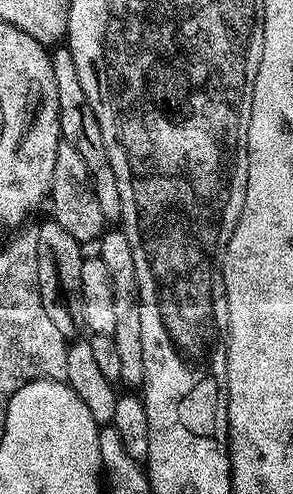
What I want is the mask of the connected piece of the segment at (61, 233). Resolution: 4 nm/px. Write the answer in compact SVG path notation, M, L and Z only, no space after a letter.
M45 219L38 225L38 291L42 295L42 307L46 307L46 316L62 331L65 339L72 339L81 332L84 316L80 292L82 291L82 263L86 253L82 251L82 242L74 239L70 231L51 219Z

